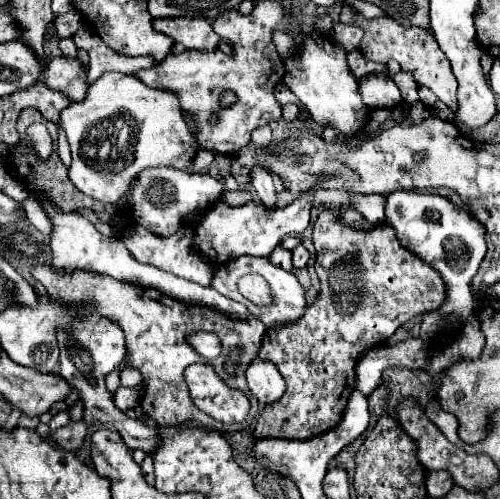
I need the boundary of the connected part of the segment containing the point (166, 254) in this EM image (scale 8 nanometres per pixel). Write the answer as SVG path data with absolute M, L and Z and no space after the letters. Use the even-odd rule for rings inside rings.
M130 223L124 231L122 231L122 241L128 247L128 251L134 255L134 259L140 259L140 263L148 263L154 267L160 267L162 271L186 277L188 281L200 283L204 287L210 287L212 277L214 277L214 265L212 261L204 259L194 247L192 247L192 239L194 239L194 225L186 223L182 225L174 235L170 237L158 237L152 235L148 229L140 227L138 223Z

